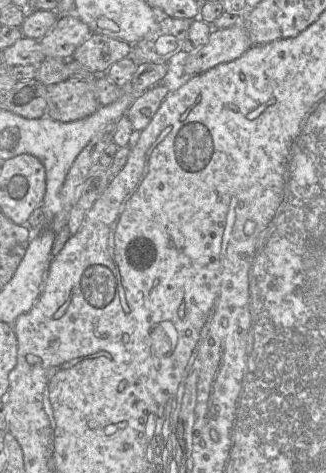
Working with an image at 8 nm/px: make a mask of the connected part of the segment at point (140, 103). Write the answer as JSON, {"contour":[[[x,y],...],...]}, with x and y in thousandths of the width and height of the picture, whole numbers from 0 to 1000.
{"contour":[[[485,175],[405,218],[383,245],[399,254],[417,281],[460,262],[521,192],[506,175]]]}

